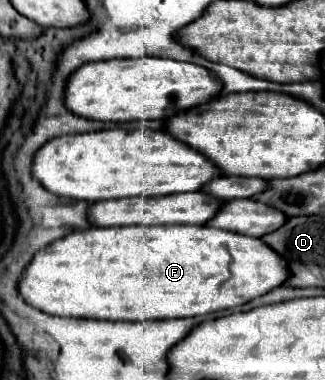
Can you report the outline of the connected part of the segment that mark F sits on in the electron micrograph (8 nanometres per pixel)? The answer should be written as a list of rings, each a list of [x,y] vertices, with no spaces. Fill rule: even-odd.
[[[131,225],[131,227],[93,227],[87,231],[77,231],[71,233],[51,245],[47,245],[45,249],[41,249],[33,261],[27,265],[21,283],[19,283],[19,291],[21,297],[33,305],[35,309],[49,313],[49,315],[57,315],[57,317],[85,317],[85,319],[107,319],[107,321],[149,321],[149,319],[179,319],[179,317],[197,317],[197,315],[209,315],[215,311],[223,311],[223,309],[231,309],[231,307],[239,307],[245,305],[249,301],[253,301],[255,297],[261,297],[273,289],[277,289],[279,285],[283,285],[289,279],[289,265],[285,261],[283,255],[279,255],[277,251],[273,251],[271,247],[265,245],[265,241],[261,239],[253,239],[247,235],[239,235],[239,233],[231,233],[231,231],[223,231],[223,229],[215,229],[209,225],[203,227],[187,227],[187,225],[155,225],[155,227],[143,227],[143,225]]]

